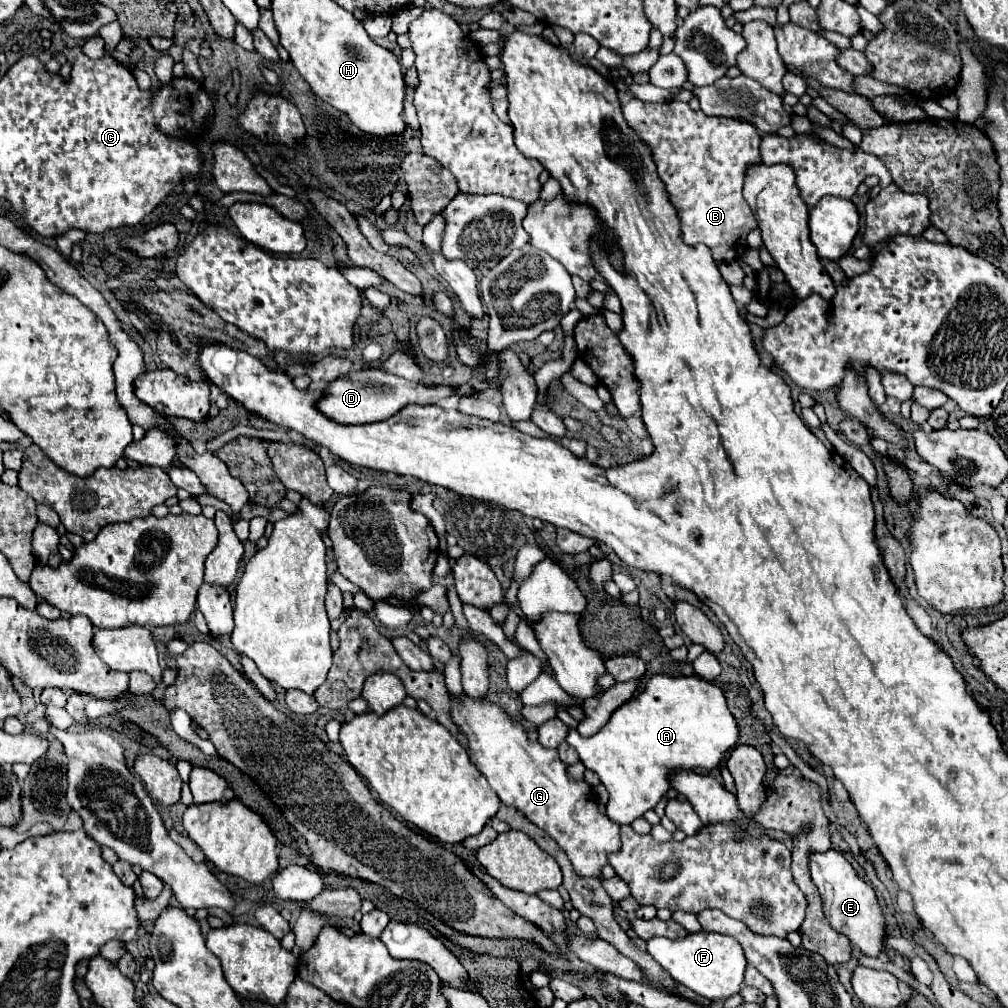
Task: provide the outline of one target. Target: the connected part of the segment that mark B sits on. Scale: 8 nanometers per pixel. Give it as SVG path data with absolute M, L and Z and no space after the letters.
M630 99L622 113L636 135L650 147L658 177L680 217L682 241L708 245L716 263L734 261L734 251L742 255L748 249L746 237L756 227L756 219L742 197L744 169L760 163L760 135L756 127L732 117L706 117L682 101L646 103Z

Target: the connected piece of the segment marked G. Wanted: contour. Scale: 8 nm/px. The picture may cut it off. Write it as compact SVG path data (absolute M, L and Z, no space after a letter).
M462 693L460 697L450 695L450 717L452 717L452 723L468 741L468 755L472 765L486 777L486 781L496 791L500 801L508 807L518 809L520 813L526 815L528 821L532 821L542 831L546 831L568 855L578 877L600 879L602 867L608 863L608 855L620 851L620 827L618 823L610 821L606 815L598 811L598 803L594 799L592 787L584 779L570 779L568 767L560 761L556 749L548 749L538 741L530 741L524 725L518 723L500 705L496 705L486 697L472 699L466 693Z

